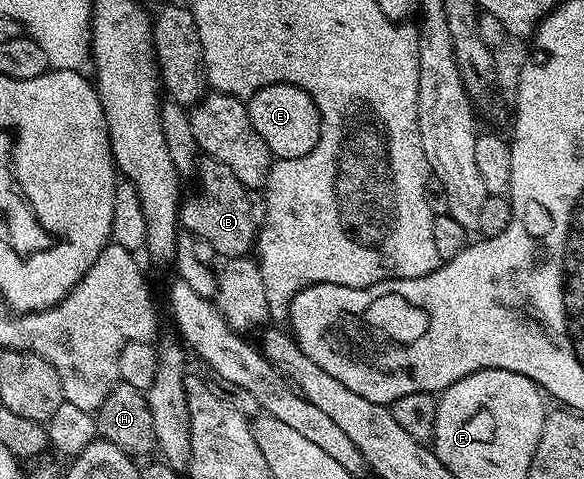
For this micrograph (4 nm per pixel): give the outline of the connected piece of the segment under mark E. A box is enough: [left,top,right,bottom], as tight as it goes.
[246,83,322,159]

